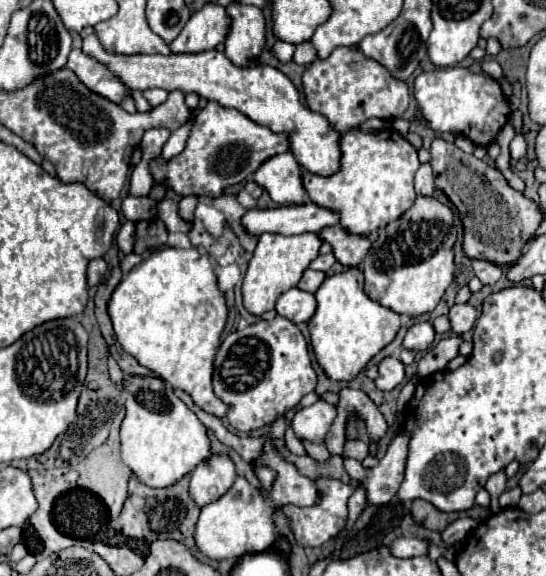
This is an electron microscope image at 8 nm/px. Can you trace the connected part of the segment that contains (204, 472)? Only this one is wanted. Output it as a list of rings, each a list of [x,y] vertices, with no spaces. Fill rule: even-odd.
[[[208,455],[194,471],[190,481],[190,493],[194,501],[204,507],[220,499],[234,483],[236,467],[230,455]]]

